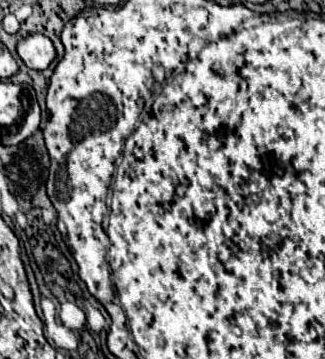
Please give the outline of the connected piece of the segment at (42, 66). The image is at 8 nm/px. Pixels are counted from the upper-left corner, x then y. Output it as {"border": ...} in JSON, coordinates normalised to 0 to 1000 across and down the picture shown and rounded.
{"border":[[[126,92],[65,109],[52,125],[52,148],[71,164],[71,175],[108,198],[138,198],[175,153],[157,109],[132,103]]]}

